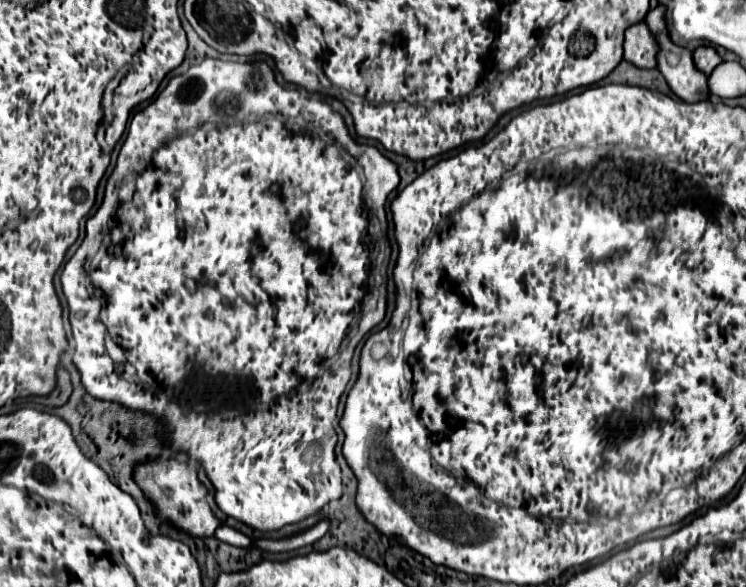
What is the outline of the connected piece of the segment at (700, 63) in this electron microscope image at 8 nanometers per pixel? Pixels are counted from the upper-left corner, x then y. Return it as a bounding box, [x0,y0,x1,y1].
[694,46,722,76]

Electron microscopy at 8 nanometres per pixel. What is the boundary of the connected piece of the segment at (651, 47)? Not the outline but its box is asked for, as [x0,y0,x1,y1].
[624,22,660,68]

